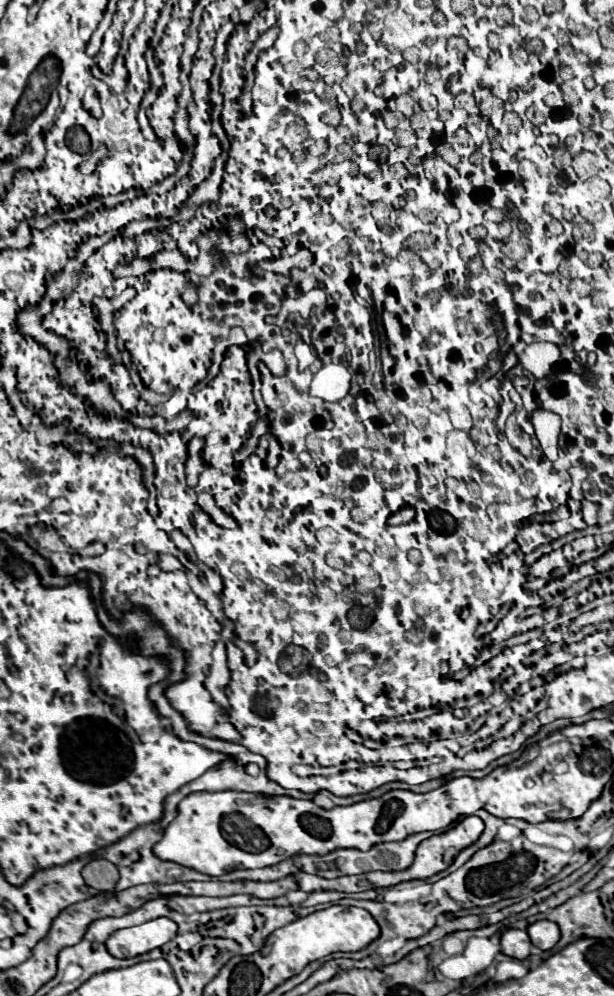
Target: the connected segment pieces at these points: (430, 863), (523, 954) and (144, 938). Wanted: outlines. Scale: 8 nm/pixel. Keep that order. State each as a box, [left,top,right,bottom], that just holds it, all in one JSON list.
[[364,816,484,888],[500,928,532,960],[106,918,178,958]]

